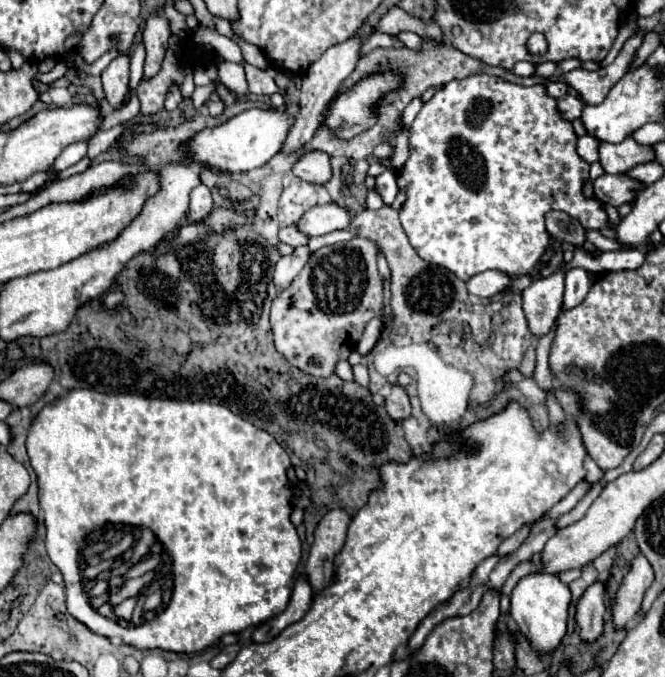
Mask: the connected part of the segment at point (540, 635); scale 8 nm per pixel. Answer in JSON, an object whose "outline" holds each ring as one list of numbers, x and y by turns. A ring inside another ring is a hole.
{"outline":[[533,571,525,575,511,593,511,617,519,625,521,635,525,635,531,645,543,653,543,651,555,651,561,643,565,631,567,631,567,611,571,603,571,591,565,583,559,581,553,573,541,573]]}

